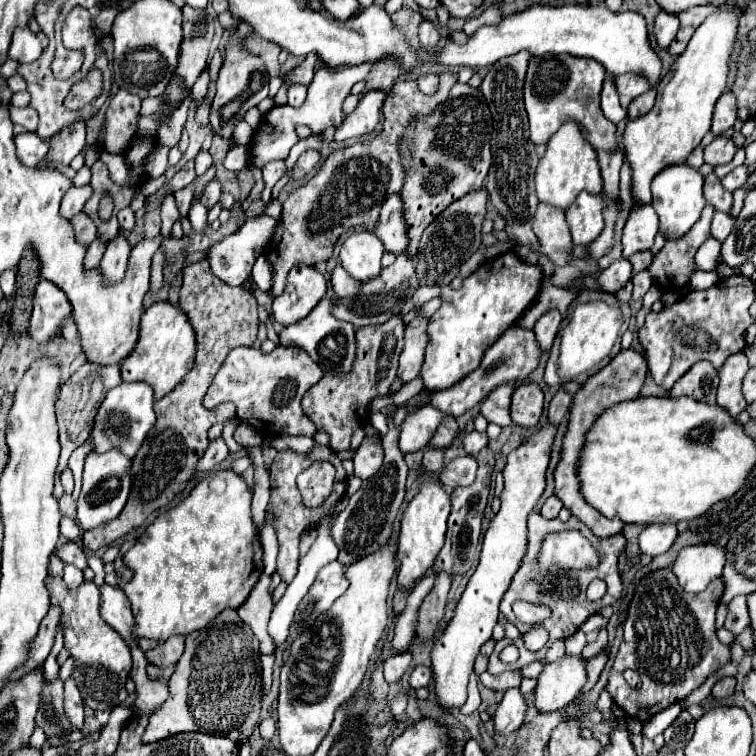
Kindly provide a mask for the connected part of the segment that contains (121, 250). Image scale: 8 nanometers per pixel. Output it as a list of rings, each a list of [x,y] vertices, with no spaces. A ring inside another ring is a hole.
[[[118,234],[114,240],[108,242],[106,252],[102,256],[100,262],[100,270],[104,272],[106,280],[110,282],[118,282],[124,278],[124,268],[128,262],[128,254],[130,254],[130,242],[124,234]]]

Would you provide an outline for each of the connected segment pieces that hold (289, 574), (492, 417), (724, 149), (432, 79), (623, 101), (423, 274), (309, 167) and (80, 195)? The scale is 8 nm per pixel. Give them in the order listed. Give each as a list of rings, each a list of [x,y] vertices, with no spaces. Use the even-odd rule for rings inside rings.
[[[316,446],[312,452],[308,454],[296,454],[292,450],[280,450],[270,466],[270,480],[272,480],[272,498],[270,498],[270,504],[268,508],[272,512],[276,512],[276,532],[278,532],[278,542],[280,542],[280,552],[278,552],[278,568],[276,572],[282,576],[282,580],[290,582],[298,570],[298,544],[300,544],[300,538],[302,538],[302,532],[308,532],[308,528],[302,528],[302,526],[310,526],[314,528],[318,524],[318,518],[324,514],[324,508],[318,508],[316,512],[306,508],[302,504],[302,496],[298,492],[298,486],[296,486],[296,476],[306,470],[312,462],[316,460],[328,460],[336,466],[336,486],[334,490],[338,490],[338,498],[344,496],[346,492],[346,472],[342,468],[342,460],[328,448],[328,446]]]
[[[508,382],[508,384],[502,384],[500,388],[496,388],[494,392],[490,392],[488,398],[484,398],[482,402],[482,408],[480,408],[480,414],[488,420],[488,422],[494,422],[502,428],[510,426],[512,424],[512,418],[510,418],[510,402],[512,402],[512,392],[514,392],[514,384]]]
[[[716,136],[706,148],[704,148],[704,162],[718,166],[718,164],[728,164],[734,154],[736,154],[738,146],[734,144],[732,138],[726,136]]]
[[[426,74],[418,77],[418,87],[425,94],[434,94],[438,89],[439,78],[436,74]]]
[[[636,74],[616,76],[616,84],[618,84],[618,94],[620,94],[620,106],[622,108],[628,108],[628,104],[634,98],[638,98],[644,92],[650,90],[650,84],[642,76],[636,76]]]
[[[484,188],[468,192],[468,196],[462,196],[460,200],[452,202],[444,212],[440,212],[440,216],[436,216],[436,220],[424,230],[416,254],[416,272],[422,286],[448,286],[460,272],[460,266],[478,250],[482,238],[480,228],[486,216],[486,202],[488,192],[484,192]]]
[[[308,150],[308,152],[304,152],[300,158],[298,158],[298,162],[294,164],[294,170],[292,170],[292,180],[294,182],[298,182],[298,180],[302,180],[306,174],[310,174],[318,164],[320,164],[320,152],[316,152],[316,150]]]
[[[72,186],[64,194],[64,200],[62,200],[62,206],[60,206],[60,214],[64,218],[76,216],[84,208],[84,204],[90,200],[90,196],[92,196],[92,188],[90,186],[80,186],[80,188]]]

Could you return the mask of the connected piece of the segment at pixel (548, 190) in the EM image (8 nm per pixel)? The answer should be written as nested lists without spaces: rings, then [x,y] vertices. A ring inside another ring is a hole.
[[[574,122],[564,124],[560,132],[556,132],[552,140],[548,140],[546,154],[538,162],[534,182],[536,182],[538,200],[562,210],[568,210],[582,190],[602,190],[602,178],[600,178],[596,152],[584,140],[580,128]]]

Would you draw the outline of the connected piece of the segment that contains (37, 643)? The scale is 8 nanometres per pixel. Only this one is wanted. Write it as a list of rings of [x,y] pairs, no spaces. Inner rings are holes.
[[[50,604],[48,614],[44,616],[44,620],[42,620],[42,624],[40,624],[38,636],[34,638],[34,644],[32,644],[32,648],[30,648],[30,660],[26,662],[26,668],[24,668],[22,672],[14,674],[12,680],[18,680],[22,674],[26,674],[26,672],[34,670],[36,666],[44,664],[44,660],[46,660],[46,656],[48,656],[48,652],[50,652],[50,648],[52,648],[52,644],[54,644],[54,632],[56,632],[58,620],[60,620],[60,606]]]

